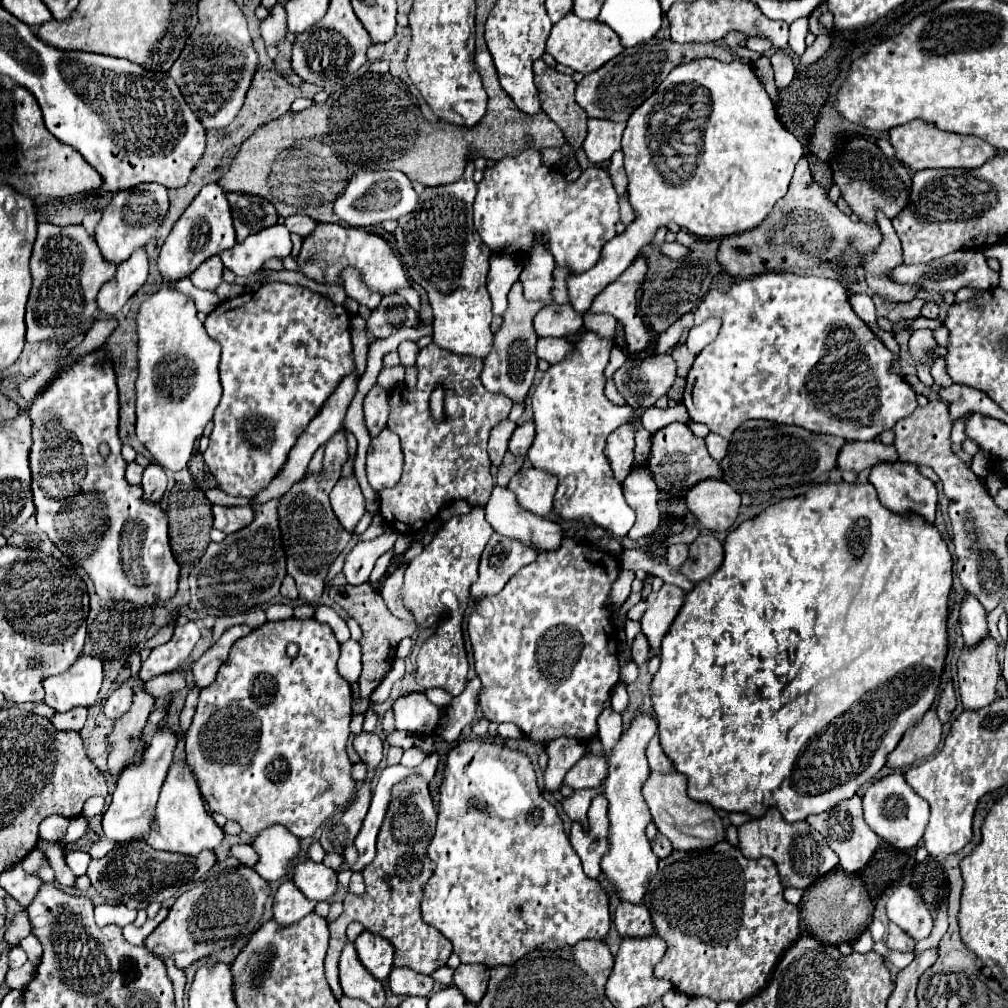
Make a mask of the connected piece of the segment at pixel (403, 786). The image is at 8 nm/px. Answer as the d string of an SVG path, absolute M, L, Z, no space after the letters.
M412 775L412 779L404 779L404 783L396 783L396 787L392 787L392 803L388 805L388 811L384 815L384 823L382 823L380 833L378 833L376 859L362 871L366 891L362 895L348 893L346 899L344 899L344 913L334 923L328 923L330 947L328 947L324 967L326 967L328 985L330 985L336 999L342 997L342 987L338 983L338 957L340 957L340 951L344 949L344 945L346 945L346 927L352 921L362 923L366 931L382 935L384 939L388 939L394 945L394 949L396 949L394 965L396 967L408 967L416 973L432 975L438 967L444 967L448 957L452 955L452 943L438 929L426 925L422 921L422 911L420 911L422 889L434 873L434 863L428 859L428 845L434 837L434 831L436 831L436 809L434 809L430 791L428 791L428 783L424 783L424 779L420 779L418 775Z

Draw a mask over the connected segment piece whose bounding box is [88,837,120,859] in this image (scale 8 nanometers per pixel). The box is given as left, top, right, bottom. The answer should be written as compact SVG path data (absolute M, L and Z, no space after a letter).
M100 837L98 841L94 841L92 843L92 847L88 849L88 853L90 853L90 857L94 857L94 859L100 859L100 857L104 857L108 851L112 851L114 847L118 847L120 843L112 843L110 839L104 839L104 837Z

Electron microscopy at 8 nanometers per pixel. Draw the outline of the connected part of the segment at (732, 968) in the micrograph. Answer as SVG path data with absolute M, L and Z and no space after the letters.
M726 839L696 851L672 851L660 859L658 873L652 877L644 895L658 937L666 941L666 953L654 967L658 979L668 979L688 997L704 995L714 1001L732 999L742 1003L756 995L768 981L782 953L798 939L798 907L786 903L778 869L770 859L750 861Z

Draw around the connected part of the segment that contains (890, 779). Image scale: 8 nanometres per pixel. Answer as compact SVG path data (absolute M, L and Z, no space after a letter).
M894 771L878 781L874 781L864 795L864 819L872 831L896 849L910 849L922 839L928 825L930 805L924 801L904 779L902 773Z

